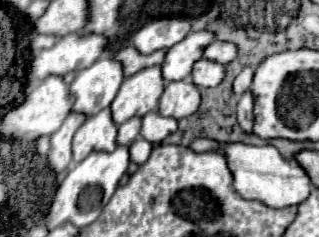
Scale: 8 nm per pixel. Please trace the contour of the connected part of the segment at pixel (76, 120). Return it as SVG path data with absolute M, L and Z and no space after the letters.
M70 113L66 117L66 121L62 123L62 127L50 137L52 145L50 145L50 153L48 153L48 161L54 163L54 171L62 173L70 163L72 163L72 137L76 133L76 129L86 121L86 115L80 113Z

